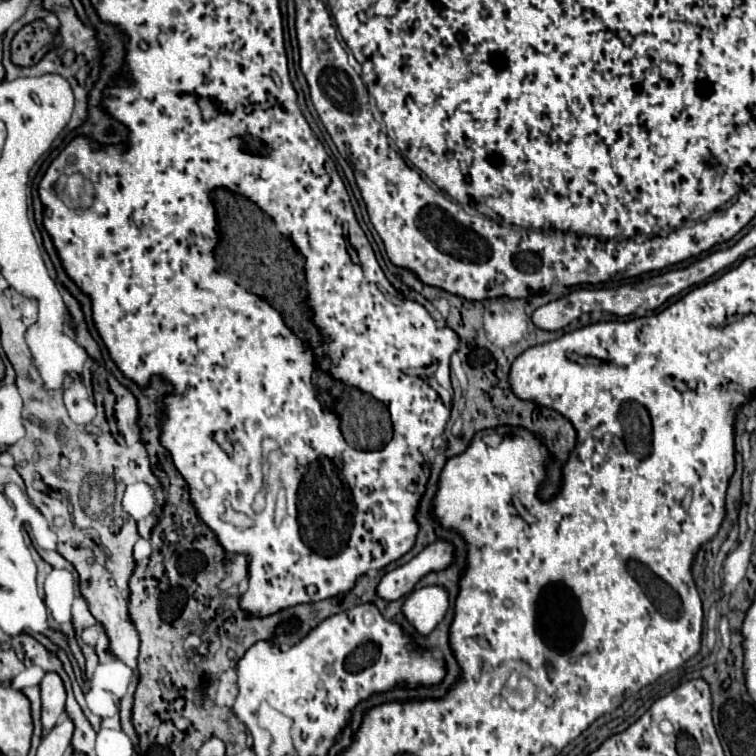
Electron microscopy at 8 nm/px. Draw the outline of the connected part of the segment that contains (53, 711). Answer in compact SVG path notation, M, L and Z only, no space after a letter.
M46 673L40 683L40 695L42 695L42 725L44 733L48 733L58 717L64 713L66 703L66 689L58 673Z

